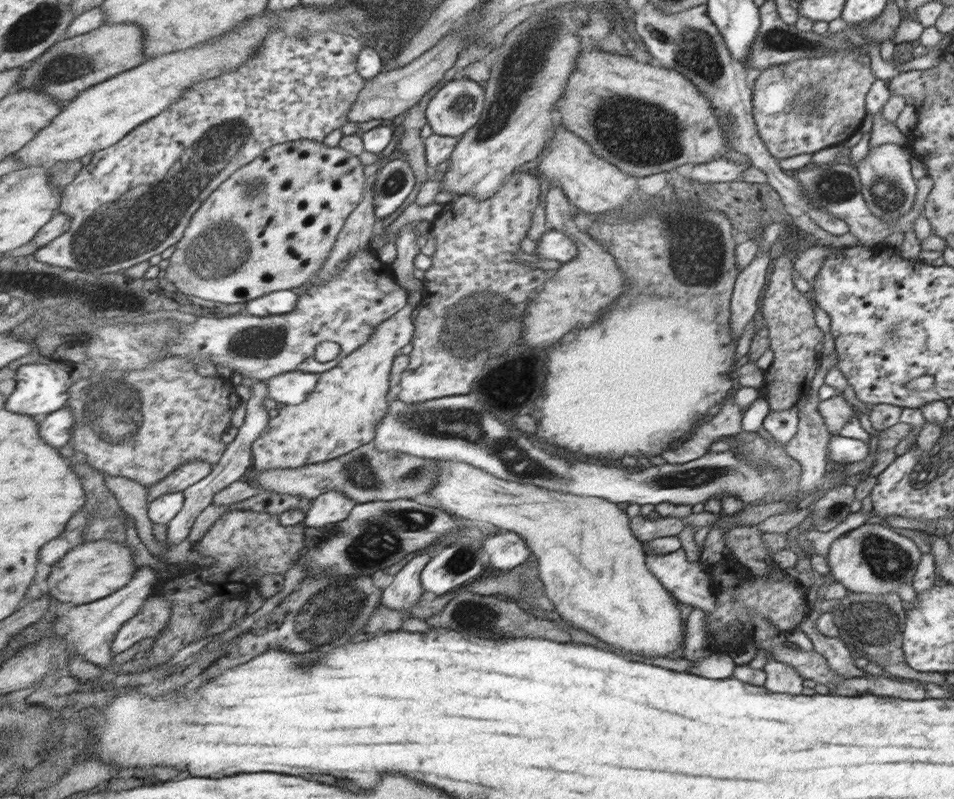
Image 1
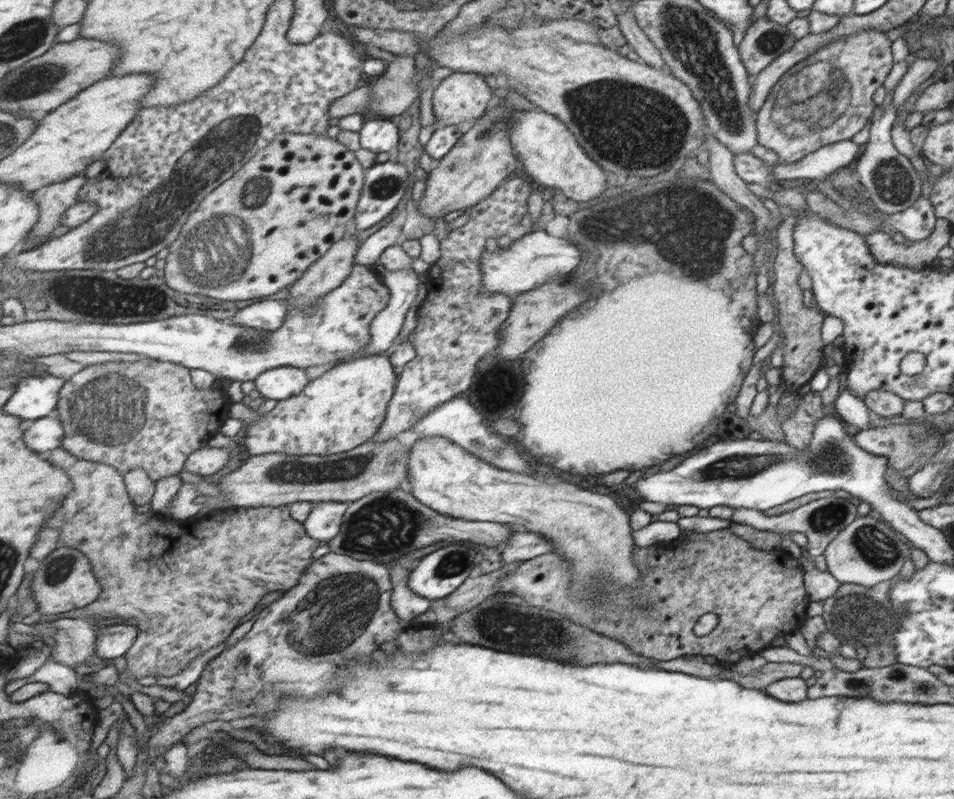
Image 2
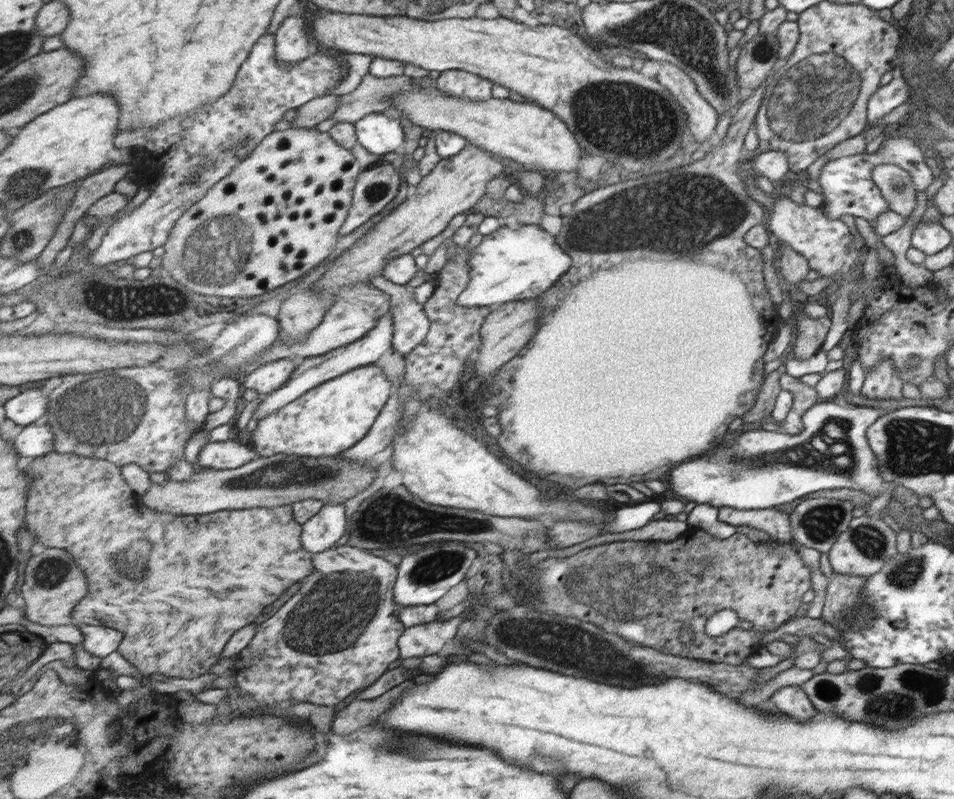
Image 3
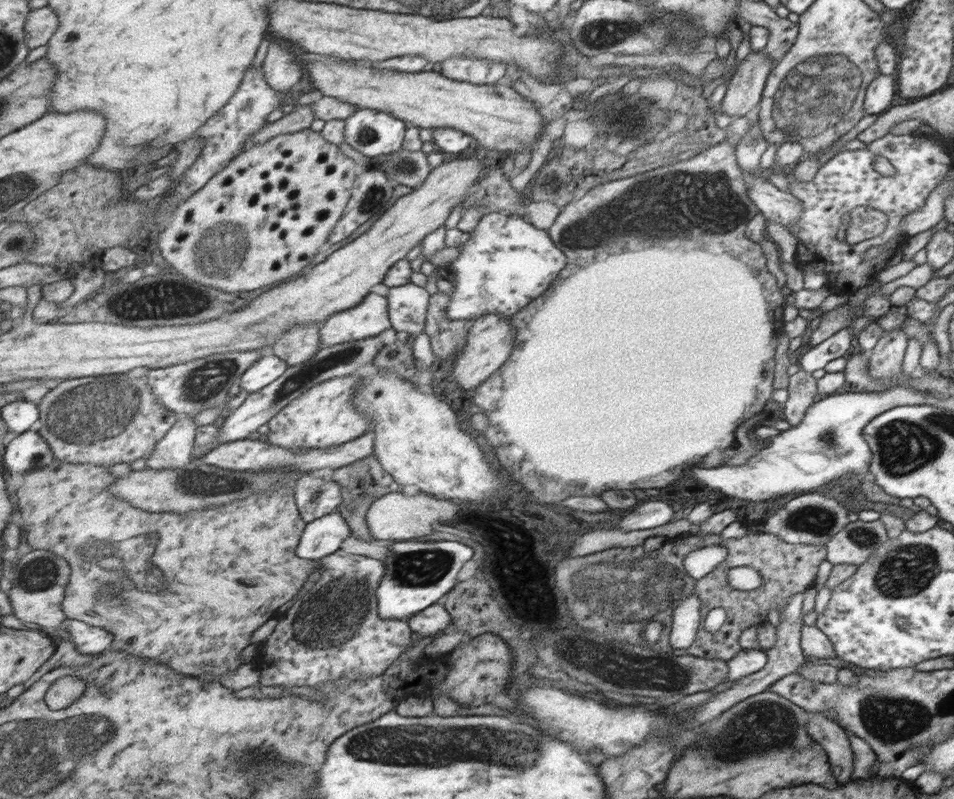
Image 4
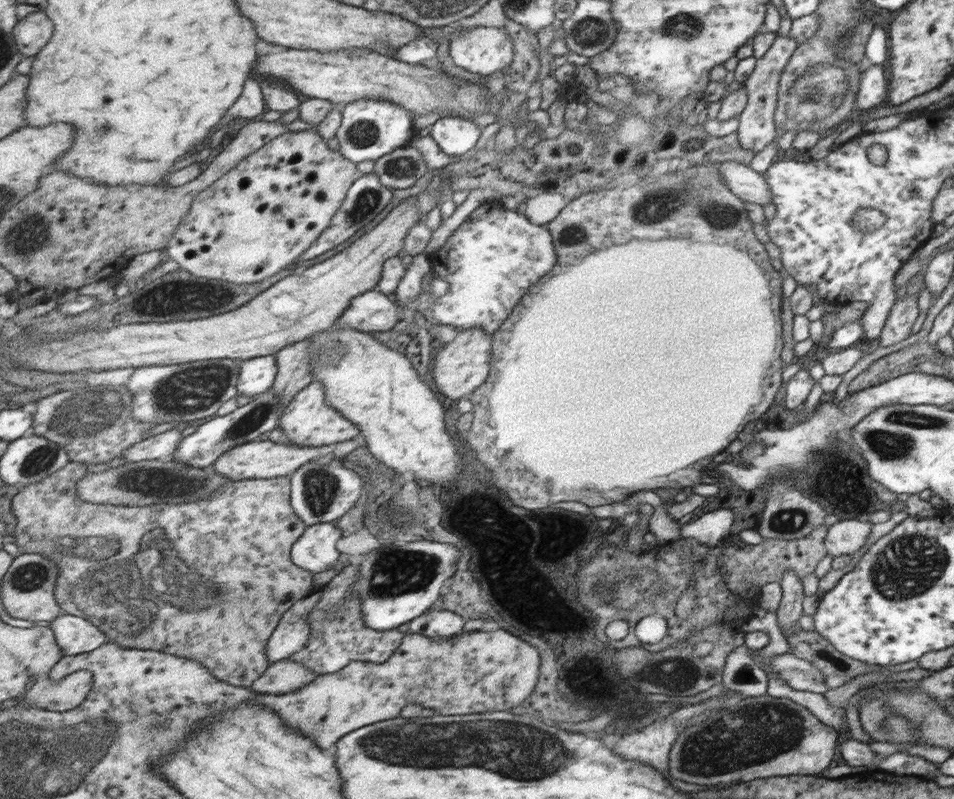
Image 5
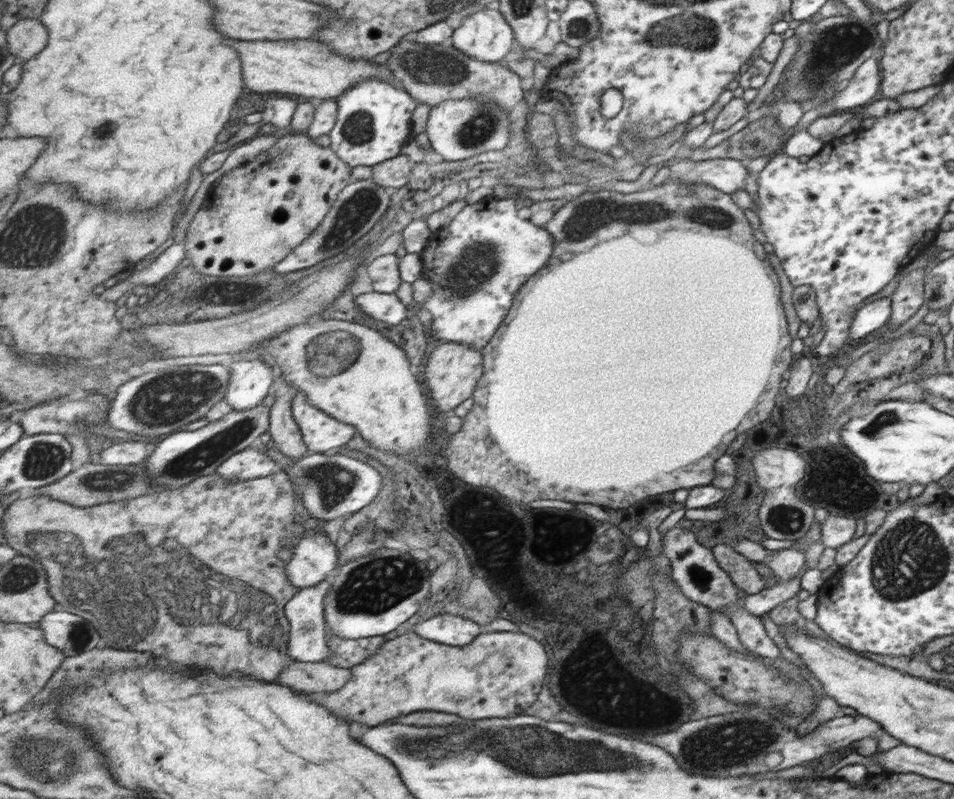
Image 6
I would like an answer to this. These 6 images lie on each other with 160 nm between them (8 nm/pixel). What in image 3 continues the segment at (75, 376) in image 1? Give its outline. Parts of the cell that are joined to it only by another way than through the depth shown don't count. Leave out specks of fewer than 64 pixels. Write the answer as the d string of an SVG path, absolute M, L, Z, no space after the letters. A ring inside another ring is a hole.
M30 386L23 390L23 394L6 402L7 416L23 427L32 425L43 420L48 412L50 399L49 394L45 395L41 387Z

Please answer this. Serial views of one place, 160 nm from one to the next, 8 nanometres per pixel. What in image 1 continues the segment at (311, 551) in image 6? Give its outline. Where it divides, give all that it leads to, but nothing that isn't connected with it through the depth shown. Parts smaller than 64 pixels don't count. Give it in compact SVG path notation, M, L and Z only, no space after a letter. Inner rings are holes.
M325 491L312 500L312 507L306 513L304 522L307 527L326 527L347 519L357 505L347 493Z

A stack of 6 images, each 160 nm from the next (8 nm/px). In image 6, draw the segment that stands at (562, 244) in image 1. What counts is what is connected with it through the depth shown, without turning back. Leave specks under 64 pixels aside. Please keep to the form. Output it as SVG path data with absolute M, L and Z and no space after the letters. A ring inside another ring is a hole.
M503 197L488 198L483 204L461 205L453 222L445 230L433 233L428 247L421 252L425 264L424 276L435 287L435 294L423 303L433 318L433 338L442 338L481 350L507 314L513 294L531 274L535 274L547 262L553 244L551 235L544 227L531 224L531 221L517 217L514 212L513 200Z

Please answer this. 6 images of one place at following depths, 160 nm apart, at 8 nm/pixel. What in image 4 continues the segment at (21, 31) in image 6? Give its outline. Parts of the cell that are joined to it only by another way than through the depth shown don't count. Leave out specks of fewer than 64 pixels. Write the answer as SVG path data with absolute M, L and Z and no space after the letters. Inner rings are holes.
M50 6L33 9L25 25L26 40L31 49L47 45L57 32L60 18Z

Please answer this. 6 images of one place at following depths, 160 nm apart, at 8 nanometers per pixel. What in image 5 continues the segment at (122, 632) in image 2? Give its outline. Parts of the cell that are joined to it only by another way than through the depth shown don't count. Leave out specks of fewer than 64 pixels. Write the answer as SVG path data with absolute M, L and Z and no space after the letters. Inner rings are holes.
M62 614L50 623L50 627L65 655L93 652L107 642L107 636L85 618Z

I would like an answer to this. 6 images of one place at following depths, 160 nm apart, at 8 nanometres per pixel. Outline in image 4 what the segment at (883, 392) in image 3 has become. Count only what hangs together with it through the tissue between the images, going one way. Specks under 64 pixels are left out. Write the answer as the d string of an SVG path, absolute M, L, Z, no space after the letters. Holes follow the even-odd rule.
M901 325L886 332L868 354L868 374L871 378L893 378L900 372L907 336Z

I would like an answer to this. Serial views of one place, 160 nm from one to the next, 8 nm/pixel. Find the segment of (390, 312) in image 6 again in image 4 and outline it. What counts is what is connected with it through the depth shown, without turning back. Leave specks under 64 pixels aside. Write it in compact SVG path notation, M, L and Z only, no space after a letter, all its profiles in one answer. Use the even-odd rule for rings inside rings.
M371 293L355 308L332 314L328 318L320 328L322 346L376 337L391 327L388 298Z

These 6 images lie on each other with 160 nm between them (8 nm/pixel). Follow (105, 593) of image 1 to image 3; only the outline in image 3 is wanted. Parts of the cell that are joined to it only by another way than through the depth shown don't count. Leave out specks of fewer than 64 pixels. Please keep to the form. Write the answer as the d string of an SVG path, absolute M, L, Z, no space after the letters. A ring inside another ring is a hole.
M46 548L42 553L32 556L28 562L19 593L26 602L26 618L43 626L76 624L71 612L89 592L89 582L83 568L75 563L75 558L67 550L61 548Z

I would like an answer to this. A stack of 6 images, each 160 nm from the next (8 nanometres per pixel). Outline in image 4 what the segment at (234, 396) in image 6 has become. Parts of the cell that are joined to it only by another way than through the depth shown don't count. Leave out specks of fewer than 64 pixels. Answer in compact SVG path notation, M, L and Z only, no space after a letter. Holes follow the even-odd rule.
M267 352L261 360L244 372L240 386L249 393L263 390L275 382L288 367L282 358Z

